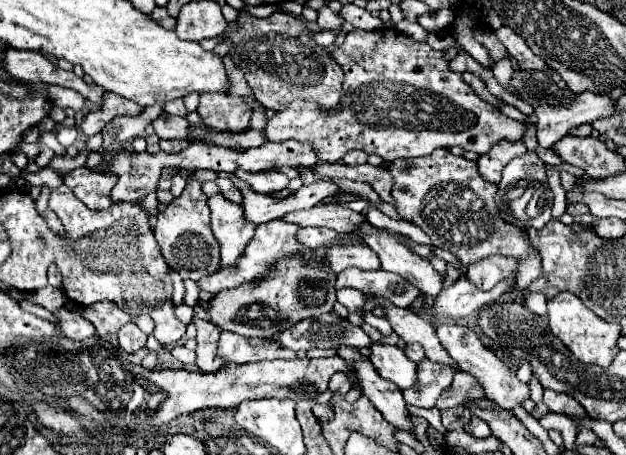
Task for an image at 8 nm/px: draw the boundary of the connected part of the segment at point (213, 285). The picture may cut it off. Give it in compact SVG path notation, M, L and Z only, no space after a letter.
M272 220L268 222L268 226L258 226L248 250L244 250L244 258L240 258L240 266L234 266L230 270L220 270L204 280L198 282L200 290L206 290L210 294L218 294L220 290L226 288L236 288L242 286L244 282L254 282L256 278L260 278L260 274L264 274L264 270L268 270L268 266L272 266L272 262L276 262L276 258L284 258L284 254L288 254L288 250L306 250L304 246L300 246L296 242L296 224L290 224L286 220Z

